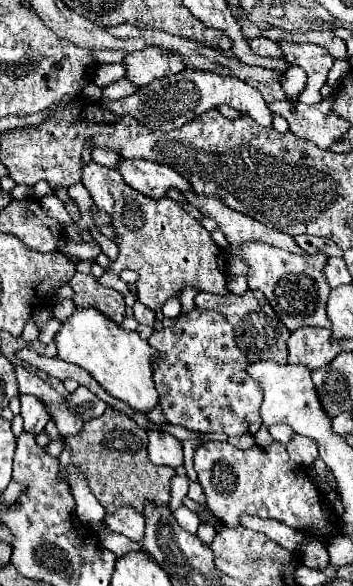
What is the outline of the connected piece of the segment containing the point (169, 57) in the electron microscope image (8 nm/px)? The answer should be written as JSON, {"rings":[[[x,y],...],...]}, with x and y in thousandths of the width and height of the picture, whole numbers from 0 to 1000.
{"rings":[[[419,80],[419,87],[385,87],[351,101],[351,111],[363,118],[363,138],[397,148],[431,142],[436,135],[470,135],[527,118],[510,94],[487,87],[470,90],[459,80]]]}

